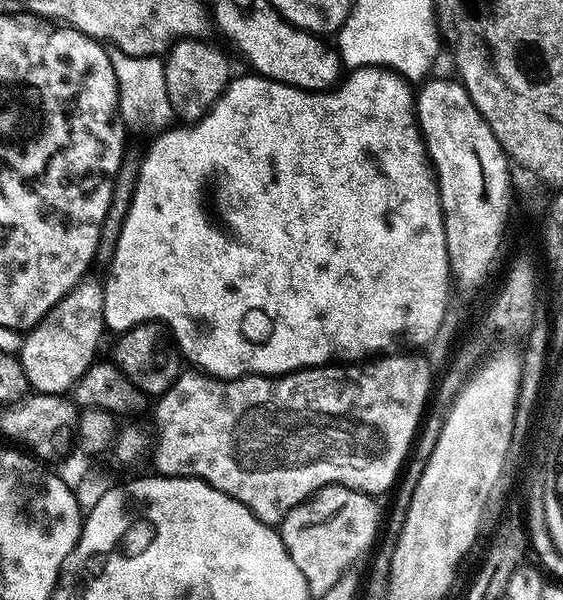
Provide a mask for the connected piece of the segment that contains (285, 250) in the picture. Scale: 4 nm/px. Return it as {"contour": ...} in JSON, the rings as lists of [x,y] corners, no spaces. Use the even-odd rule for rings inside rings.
{"contour":[[[366,66],[354,68],[340,81],[339,87],[323,92],[304,92],[301,88],[287,86],[283,82],[269,80],[266,76],[248,74],[230,79],[225,93],[213,104],[213,109],[200,120],[188,126],[170,126],[164,132],[158,132],[152,137],[153,145],[145,152],[145,157],[139,160],[137,169],[137,185],[133,191],[131,202],[125,221],[119,234],[119,246],[115,246],[115,262],[111,262],[107,269],[109,277],[103,280],[105,297],[103,298],[103,318],[105,327],[110,333],[120,334],[137,324],[146,322],[160,322],[171,333],[177,345],[177,351],[186,361],[189,360],[194,369],[204,375],[216,376],[219,380],[238,380],[240,376],[283,376],[286,372],[299,372],[303,368],[328,366],[334,362],[361,362],[374,354],[389,354],[394,350],[401,350],[404,344],[428,345],[434,334],[439,330],[443,320],[444,308],[447,306],[451,287],[451,273],[449,271],[449,255],[445,241],[445,219],[441,213],[441,199],[437,189],[437,177],[433,175],[428,156],[425,155],[425,144],[421,141],[421,131],[417,126],[415,111],[415,92],[402,77],[385,68]],[[213,183],[213,196],[217,199],[217,212],[225,224],[216,224],[209,217],[209,208],[205,205],[205,184]]]}

